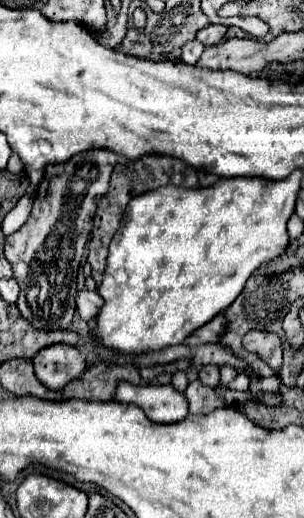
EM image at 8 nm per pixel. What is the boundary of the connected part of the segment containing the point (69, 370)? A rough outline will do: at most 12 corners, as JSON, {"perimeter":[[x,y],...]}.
{"perimeter":[[43,347],[33,357],[37,379],[53,391],[87,367],[75,347]]}

